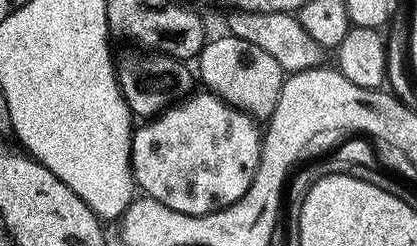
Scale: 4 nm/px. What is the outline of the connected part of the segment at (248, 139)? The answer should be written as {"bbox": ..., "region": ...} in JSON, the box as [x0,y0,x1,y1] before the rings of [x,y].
{"bbox":[130,91,263,216],"region":[[[194,91],[161,115],[146,119],[134,127],[130,162],[136,187],[152,200],[163,202],[163,206],[171,206],[171,210],[179,210],[183,214],[198,216],[214,212],[216,208],[226,208],[231,202],[243,198],[259,166],[263,132],[257,124],[254,117],[232,108],[213,92]]]}

